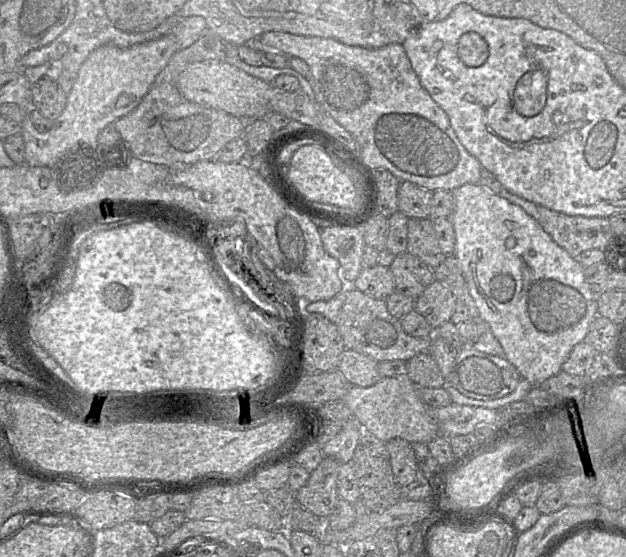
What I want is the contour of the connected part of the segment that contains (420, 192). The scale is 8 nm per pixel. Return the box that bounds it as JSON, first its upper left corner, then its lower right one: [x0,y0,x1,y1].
[398,181,432,218]

